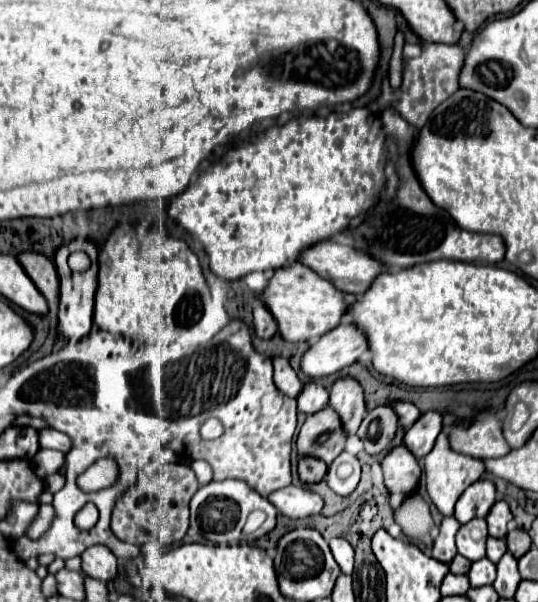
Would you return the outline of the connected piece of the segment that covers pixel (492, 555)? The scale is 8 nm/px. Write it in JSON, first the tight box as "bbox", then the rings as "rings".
{"bbox":[486,537,506,563],"rings":[[[488,537],[486,541],[486,557],[492,561],[492,563],[498,563],[498,559],[506,553],[506,541],[504,539],[494,539],[494,537]]]}

